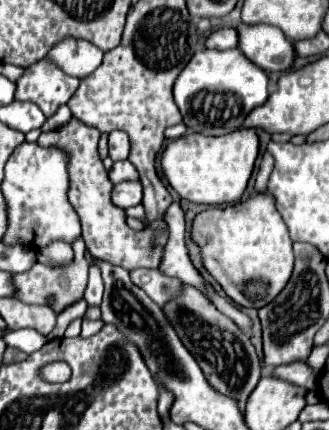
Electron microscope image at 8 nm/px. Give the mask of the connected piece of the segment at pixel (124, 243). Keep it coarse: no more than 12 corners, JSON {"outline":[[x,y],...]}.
{"outline":[[72,118],[40,146],[70,152],[70,204],[94,258],[158,268],[168,234],[112,202],[100,132]]}

